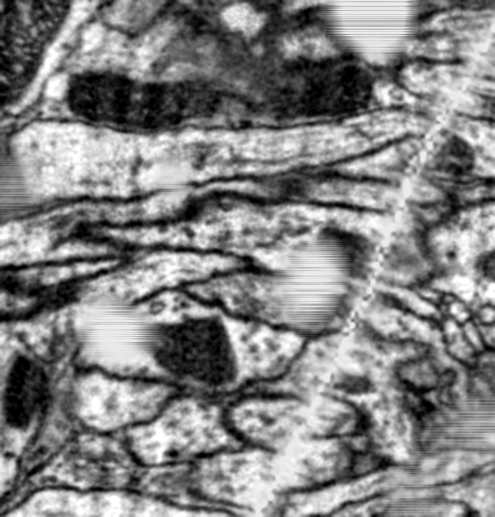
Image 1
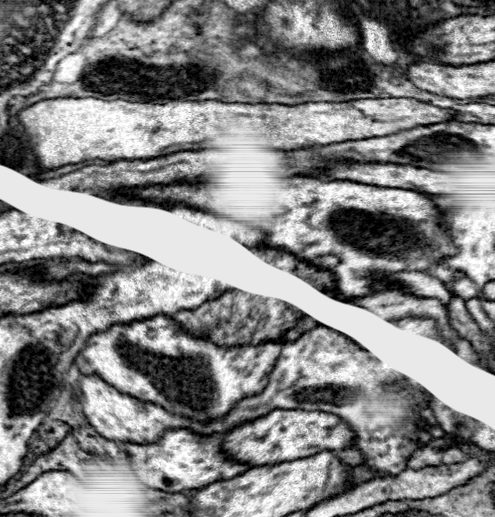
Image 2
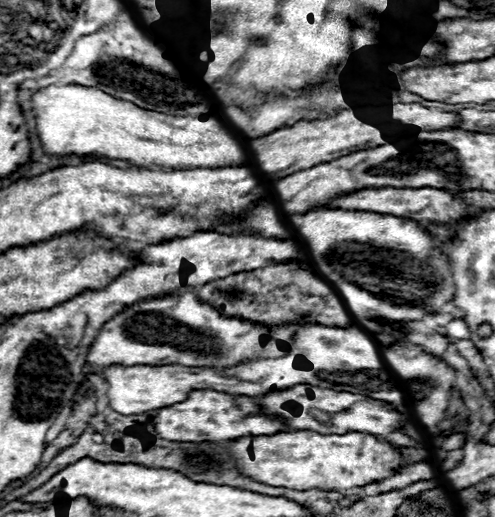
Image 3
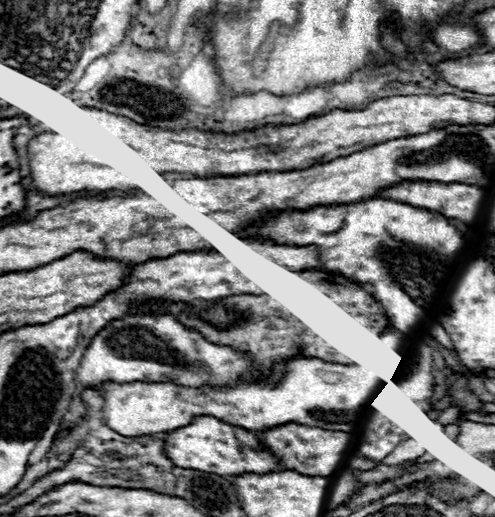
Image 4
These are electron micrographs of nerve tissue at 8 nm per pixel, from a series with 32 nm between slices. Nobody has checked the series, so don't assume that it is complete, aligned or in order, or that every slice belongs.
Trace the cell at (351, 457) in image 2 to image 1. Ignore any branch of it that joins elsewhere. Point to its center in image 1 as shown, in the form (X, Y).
(357, 444)

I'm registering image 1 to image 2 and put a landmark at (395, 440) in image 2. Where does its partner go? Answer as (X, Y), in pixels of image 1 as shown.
(412, 427)

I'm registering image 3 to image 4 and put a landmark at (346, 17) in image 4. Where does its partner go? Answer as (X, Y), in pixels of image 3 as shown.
(323, 28)

